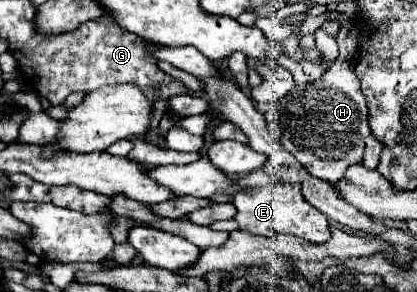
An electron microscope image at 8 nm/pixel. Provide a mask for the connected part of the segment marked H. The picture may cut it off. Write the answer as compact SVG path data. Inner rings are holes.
M356 21L342 25L336 35L340 55L332 67L316 81L294 85L278 103L282 145L294 157L310 157L310 173L332 185L342 181L346 169L360 163L364 157L364 139L370 135L368 105L360 91L360 81L354 75L354 55L358 47Z

